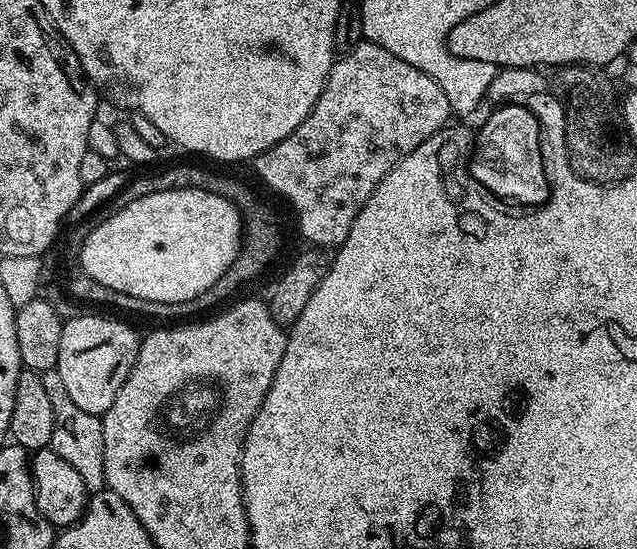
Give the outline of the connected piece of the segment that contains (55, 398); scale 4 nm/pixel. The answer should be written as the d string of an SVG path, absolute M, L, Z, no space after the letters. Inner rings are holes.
M48 369L43 374L43 382L45 391L49 395L49 403L53 403L53 435L49 447L54 453L61 455L61 459L65 459L69 467L75 468L77 475L81 475L81 483L85 483L87 490L102 490L107 484L105 479L105 431L102 416L89 411L81 411L81 407L77 407L77 403L69 399L65 391L65 383L61 383L58 369Z

